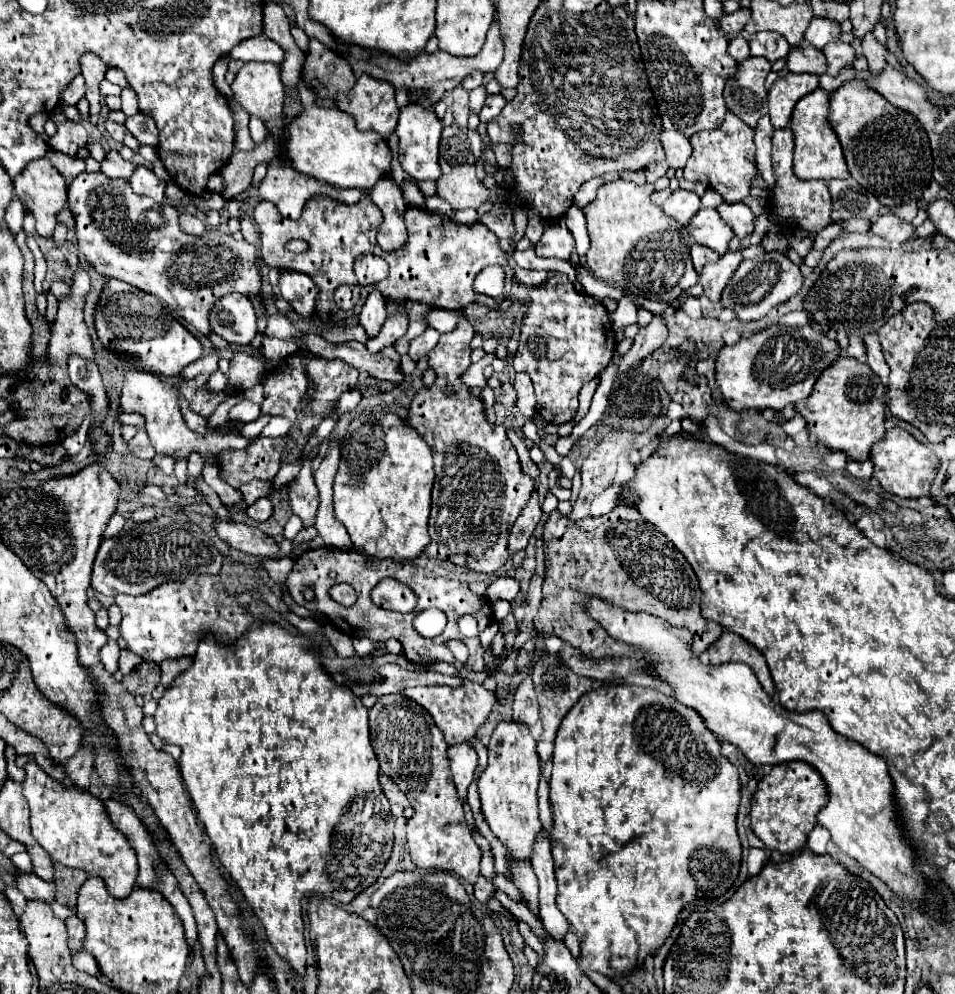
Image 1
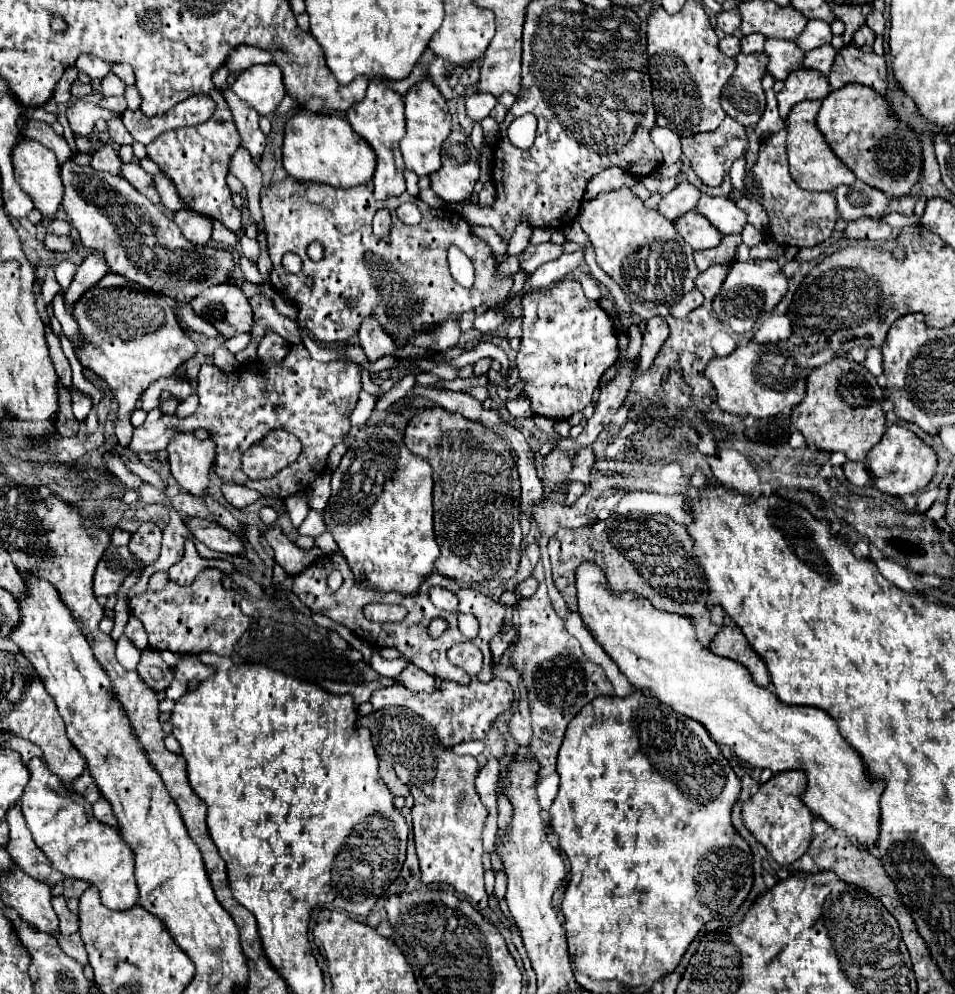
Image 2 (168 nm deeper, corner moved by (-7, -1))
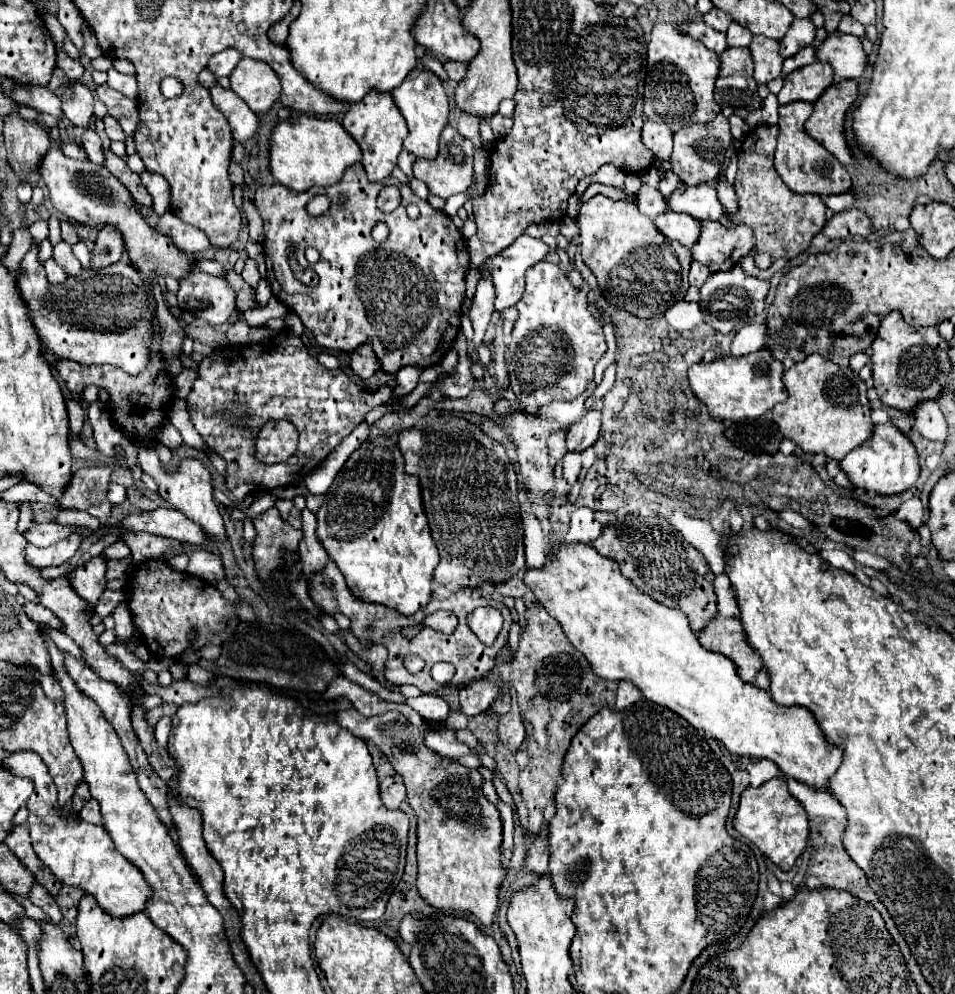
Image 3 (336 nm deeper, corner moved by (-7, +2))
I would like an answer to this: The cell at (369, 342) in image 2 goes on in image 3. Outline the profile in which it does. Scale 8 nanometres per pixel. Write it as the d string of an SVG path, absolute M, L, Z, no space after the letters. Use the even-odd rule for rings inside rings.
M369 344L359 346L353 354L351 354L351 374L359 380L367 380L369 376L373 376L373 372L377 370L377 360L373 358L373 350Z

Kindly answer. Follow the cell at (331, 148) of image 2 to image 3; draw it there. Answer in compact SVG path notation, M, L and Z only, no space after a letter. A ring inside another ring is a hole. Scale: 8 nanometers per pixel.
M299 114L291 120L279 122L269 138L269 172L275 182L305 192L311 186L331 186L343 176L343 170L361 160L361 150L345 128L335 120L321 120Z

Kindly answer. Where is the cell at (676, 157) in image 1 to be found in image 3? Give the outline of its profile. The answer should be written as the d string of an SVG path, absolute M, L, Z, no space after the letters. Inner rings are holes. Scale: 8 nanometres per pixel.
M645 120L645 126L641 130L641 140L649 150L653 150L657 158L669 160L673 148L673 132L665 124Z

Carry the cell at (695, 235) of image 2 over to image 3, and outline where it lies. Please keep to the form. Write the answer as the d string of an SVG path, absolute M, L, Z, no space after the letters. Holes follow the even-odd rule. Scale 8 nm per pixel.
M667 210L659 214L653 220L655 228L669 240L677 240L681 246L691 248L693 242L697 242L697 234L701 232L701 224L695 218L689 218L685 214L677 214L673 210Z

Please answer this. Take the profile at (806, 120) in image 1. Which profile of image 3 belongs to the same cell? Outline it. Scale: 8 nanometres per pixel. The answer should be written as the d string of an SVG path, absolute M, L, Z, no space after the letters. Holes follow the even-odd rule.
M793 102L779 106L779 136L777 136L777 150L775 150L775 170L783 178L783 182L789 186L795 194L817 194L817 196L829 196L829 194L843 194L851 190L851 178L847 170L843 168L833 154L829 154L821 144L817 144L813 138L805 134L805 120L809 118L813 106L805 102Z

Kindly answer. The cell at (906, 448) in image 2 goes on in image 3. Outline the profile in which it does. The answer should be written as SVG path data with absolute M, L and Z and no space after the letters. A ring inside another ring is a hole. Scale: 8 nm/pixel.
M891 422L877 424L873 428L873 436L867 442L863 442L857 450L853 450L843 460L839 460L839 468L847 474L849 482L855 488L863 488L867 492L881 494L881 496L899 494L909 486L913 486L913 482L919 478L917 452L913 450L909 438L905 438Z

